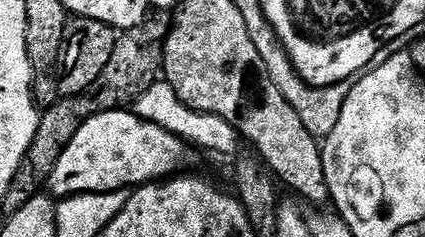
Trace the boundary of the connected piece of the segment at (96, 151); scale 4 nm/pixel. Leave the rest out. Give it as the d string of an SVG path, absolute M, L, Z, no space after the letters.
M132 110L104 111L92 115L71 137L67 149L48 172L48 194L102 195L108 191L136 189L146 183L164 181L184 172L189 163L190 144L175 133L141 119Z

